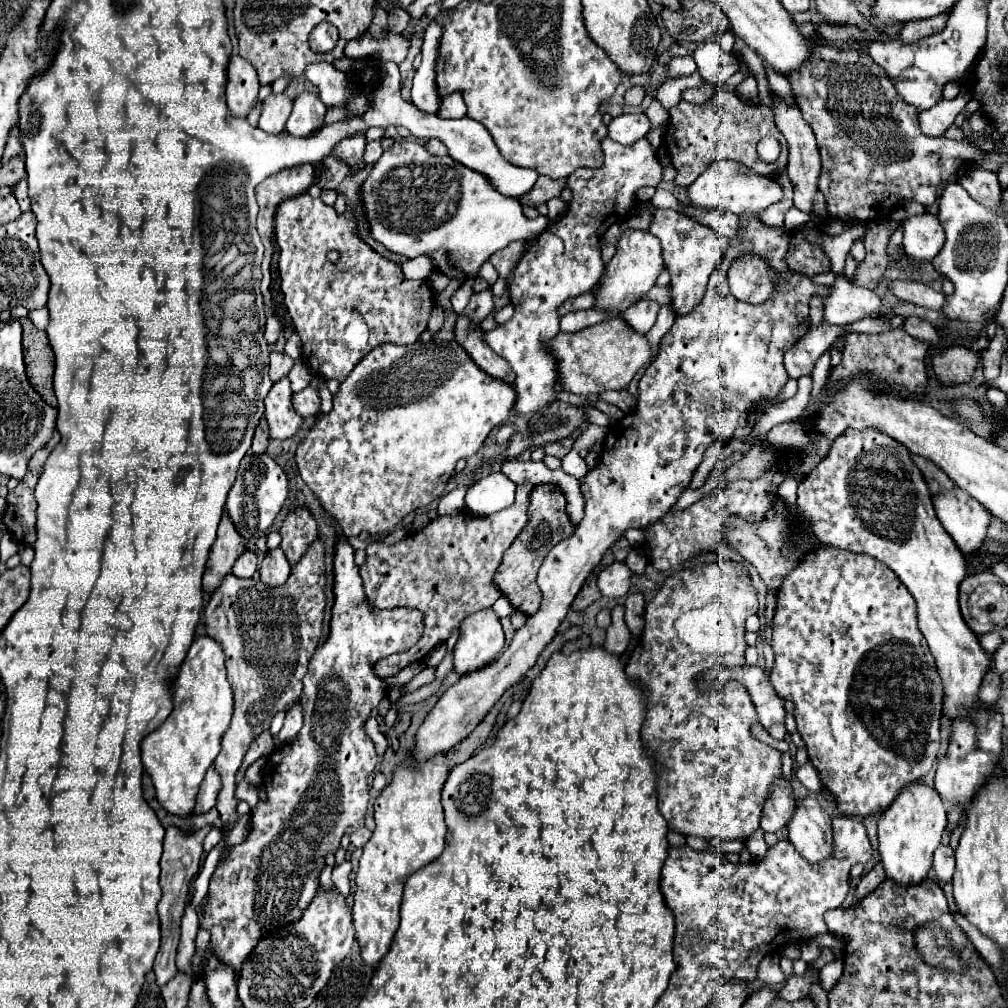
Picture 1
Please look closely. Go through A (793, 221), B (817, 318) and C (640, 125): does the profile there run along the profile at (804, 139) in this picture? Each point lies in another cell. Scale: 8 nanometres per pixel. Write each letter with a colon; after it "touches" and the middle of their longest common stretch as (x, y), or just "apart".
A: touches (800, 211)
B: apart
C: apart

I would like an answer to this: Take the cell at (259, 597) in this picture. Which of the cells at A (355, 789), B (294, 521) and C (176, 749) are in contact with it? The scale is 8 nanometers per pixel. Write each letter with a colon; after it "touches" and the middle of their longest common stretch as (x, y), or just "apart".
A: touches (305, 673)
B: touches (304, 551)
C: touches (231, 690)

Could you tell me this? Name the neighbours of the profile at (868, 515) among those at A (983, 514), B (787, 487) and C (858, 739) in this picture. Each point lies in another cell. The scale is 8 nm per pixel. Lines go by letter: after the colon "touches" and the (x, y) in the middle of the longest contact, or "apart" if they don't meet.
A: touches (946, 530)
B: touches (796, 493)
C: touches (916, 609)

